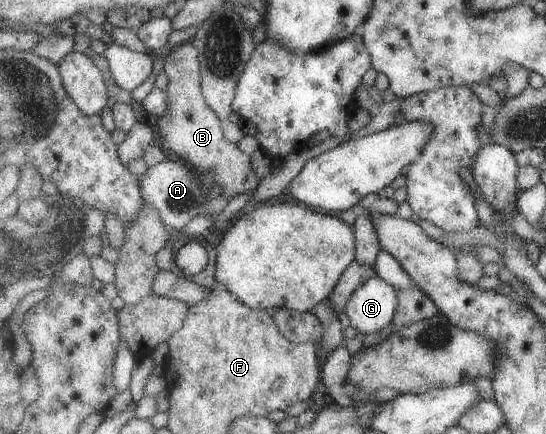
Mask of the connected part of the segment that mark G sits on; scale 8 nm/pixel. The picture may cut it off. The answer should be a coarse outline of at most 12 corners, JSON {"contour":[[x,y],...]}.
{"contour":[[374,277],[346,315],[364,336],[394,324],[398,290]]}

